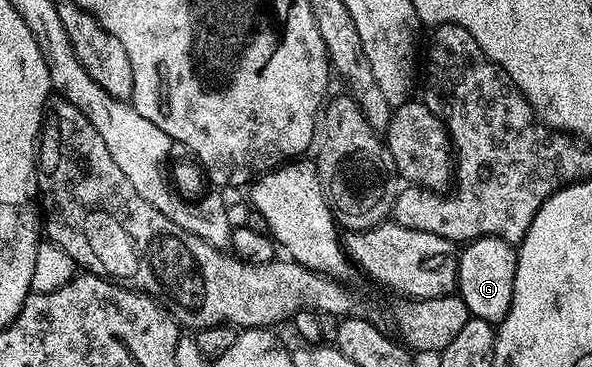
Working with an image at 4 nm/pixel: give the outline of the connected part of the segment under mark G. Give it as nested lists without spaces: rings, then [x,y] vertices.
[[[476,237],[464,244],[458,254],[457,296],[463,300],[472,317],[498,323],[505,319],[513,303],[513,281],[517,275],[516,246],[499,237]]]

